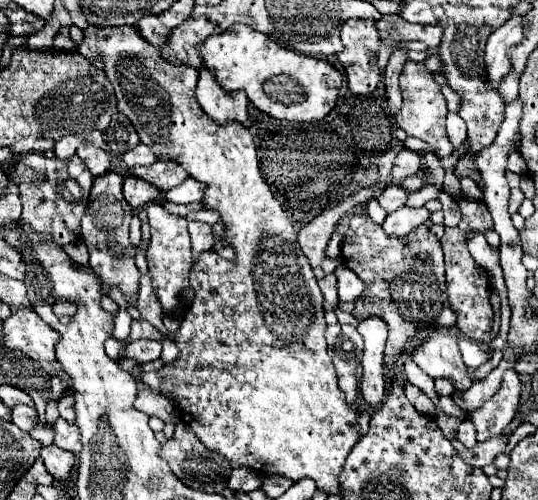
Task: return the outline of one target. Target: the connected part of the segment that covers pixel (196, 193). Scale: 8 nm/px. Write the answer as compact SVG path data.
M187 179L181 185L169 189L165 193L165 199L171 203L193 203L193 201L201 201L205 191L207 191L207 185L201 185L201 181L195 181L195 179Z

